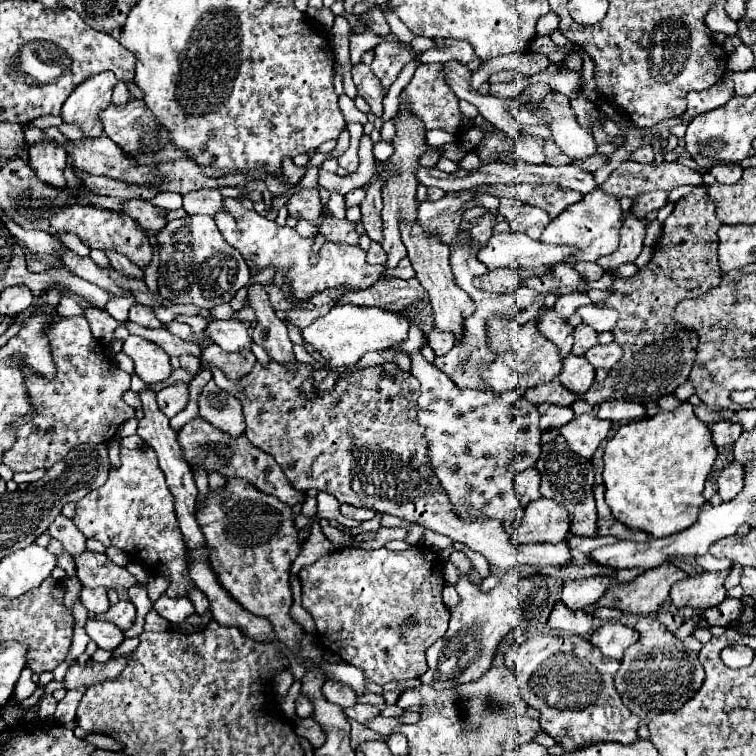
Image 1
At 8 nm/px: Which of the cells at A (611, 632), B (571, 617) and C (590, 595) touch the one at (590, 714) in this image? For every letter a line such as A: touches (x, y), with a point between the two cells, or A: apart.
A: touches (600, 650)
B: touches (571, 633)
C: apart

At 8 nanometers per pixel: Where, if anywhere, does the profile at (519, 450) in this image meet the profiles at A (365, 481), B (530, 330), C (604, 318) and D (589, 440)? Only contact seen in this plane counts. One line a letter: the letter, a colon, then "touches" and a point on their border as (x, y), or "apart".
A: touches (431, 463)
B: touches (507, 390)
C: apart
D: apart

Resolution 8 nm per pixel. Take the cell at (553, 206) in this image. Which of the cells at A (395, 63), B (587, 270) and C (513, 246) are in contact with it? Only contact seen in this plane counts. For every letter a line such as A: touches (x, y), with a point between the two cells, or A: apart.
A: apart
B: apart
C: apart

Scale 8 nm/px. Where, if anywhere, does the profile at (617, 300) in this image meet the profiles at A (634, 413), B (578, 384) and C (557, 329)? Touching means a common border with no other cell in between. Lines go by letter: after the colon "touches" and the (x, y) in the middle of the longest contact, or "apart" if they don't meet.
A: touches (622, 400)
B: touches (588, 388)
C: apart

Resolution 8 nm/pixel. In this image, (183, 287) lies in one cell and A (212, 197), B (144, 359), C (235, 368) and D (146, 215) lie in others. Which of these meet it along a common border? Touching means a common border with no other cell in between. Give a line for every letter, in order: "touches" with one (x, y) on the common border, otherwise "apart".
A: touches (201, 214)
B: apart
C: apart
D: touches (169, 221)

